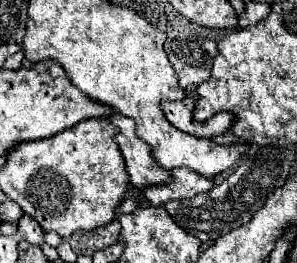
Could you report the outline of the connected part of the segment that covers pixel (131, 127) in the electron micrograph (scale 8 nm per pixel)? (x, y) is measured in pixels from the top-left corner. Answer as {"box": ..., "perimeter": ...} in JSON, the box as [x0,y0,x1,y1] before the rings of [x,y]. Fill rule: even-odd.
{"box":[107,111,171,189],"perimeter":[[[113,111],[107,119],[117,127],[115,143],[121,147],[131,183],[139,189],[155,185],[155,183],[167,183],[167,179],[171,179],[169,171],[161,169],[151,159],[151,147],[147,147],[147,143],[143,143],[135,135],[135,121],[129,117],[123,117],[117,111]]]}

